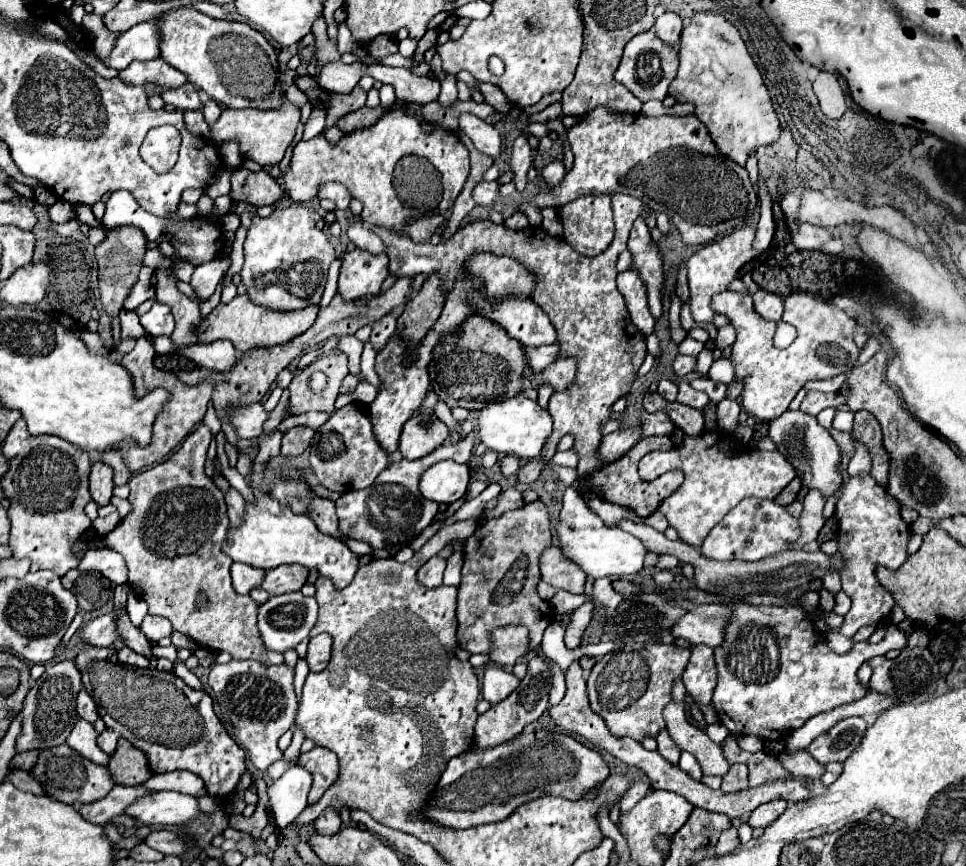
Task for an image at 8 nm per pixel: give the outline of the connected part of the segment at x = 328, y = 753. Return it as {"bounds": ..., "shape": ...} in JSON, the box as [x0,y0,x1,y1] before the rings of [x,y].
{"bounds":[298,746,340,804],"shape":[[[316,746],[314,750],[300,754],[298,766],[304,766],[314,778],[308,794],[308,804],[318,802],[318,798],[336,782],[336,776],[340,770],[336,754],[332,750],[324,750],[322,746]]]}

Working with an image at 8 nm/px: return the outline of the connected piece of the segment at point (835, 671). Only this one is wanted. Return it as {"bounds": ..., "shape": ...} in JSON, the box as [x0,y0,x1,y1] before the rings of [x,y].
{"bounds":[712,602,906,740],"shape":[[[738,602],[730,604],[730,608],[734,612],[734,618],[726,628],[726,640],[720,648],[714,650],[718,684],[712,696],[712,706],[718,712],[718,720],[730,730],[730,734],[752,734],[762,740],[778,740],[780,736],[786,736],[792,730],[800,728],[814,714],[860,700],[868,692],[868,688],[860,684],[856,676],[860,664],[874,656],[886,654],[888,650],[902,650],[906,646],[906,636],[896,626],[890,626],[882,642],[858,642],[848,654],[840,656],[830,650],[822,638],[818,638],[812,622],[800,606],[748,606],[744,602]]]}

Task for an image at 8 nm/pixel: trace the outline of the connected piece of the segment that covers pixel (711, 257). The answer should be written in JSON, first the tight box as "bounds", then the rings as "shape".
{"bounds":[688,224,756,324],"shape":[[[748,224],[740,230],[734,230],[730,232],[728,236],[722,236],[718,240],[712,240],[704,246],[700,246],[688,260],[688,286],[690,286],[690,306],[692,306],[692,316],[698,324],[702,322],[708,322],[712,324],[716,312],[712,310],[710,302],[712,302],[712,296],[718,294],[718,292],[724,292],[728,290],[730,282],[738,276],[740,268],[746,266],[752,258],[754,258],[754,252],[752,252],[752,242],[754,242],[754,236],[756,236],[756,224]]]}

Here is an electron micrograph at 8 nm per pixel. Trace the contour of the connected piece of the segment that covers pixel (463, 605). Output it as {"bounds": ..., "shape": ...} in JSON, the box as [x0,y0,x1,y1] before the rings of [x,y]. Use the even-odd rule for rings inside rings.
{"bounds":[456,500,554,654],"shape":[[[538,500],[520,510],[508,510],[498,518],[478,520],[476,532],[464,540],[464,566],[456,610],[460,648],[470,654],[490,654],[492,630],[502,626],[526,626],[532,650],[542,642],[542,634],[554,618],[550,616],[550,604],[536,592],[540,582],[540,554],[552,544],[548,520],[548,508]],[[472,568],[482,570],[470,576]]]}

